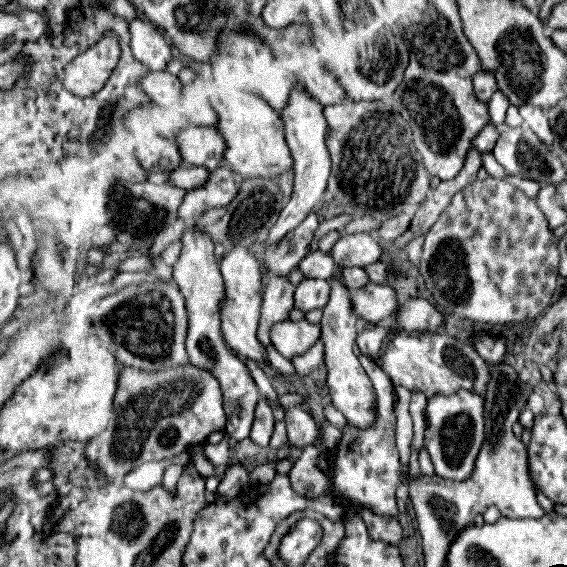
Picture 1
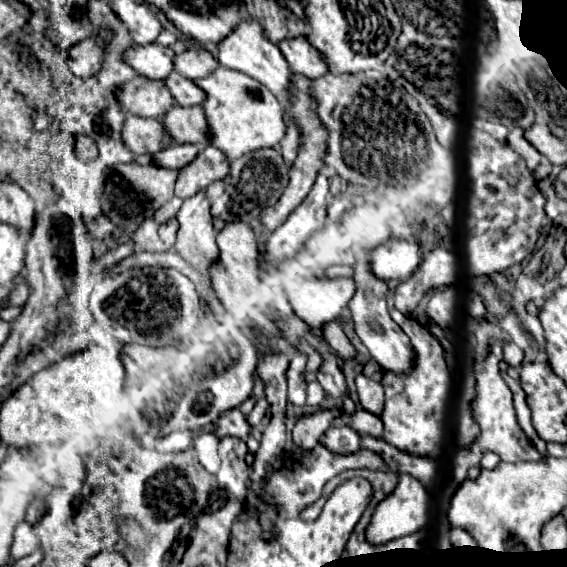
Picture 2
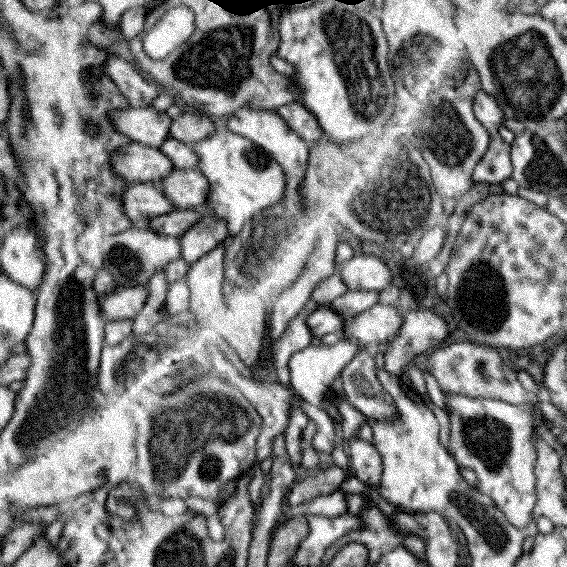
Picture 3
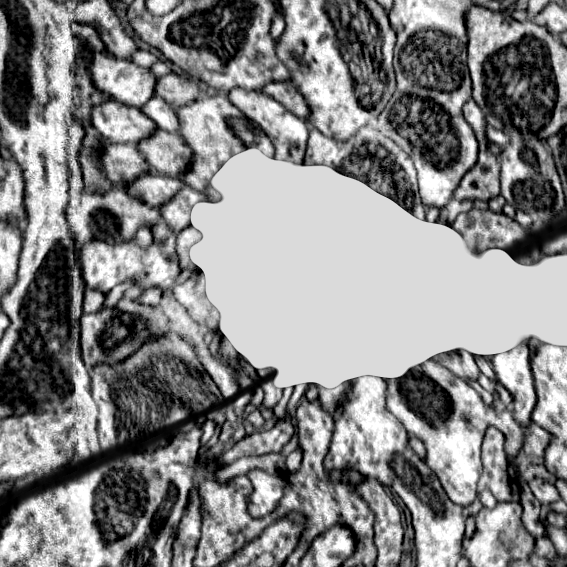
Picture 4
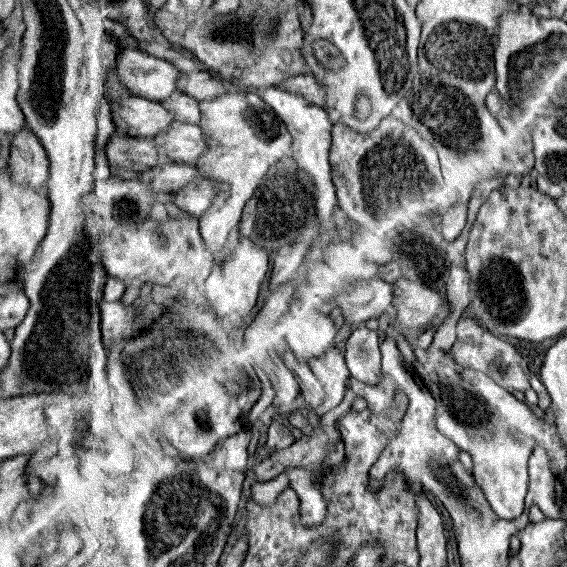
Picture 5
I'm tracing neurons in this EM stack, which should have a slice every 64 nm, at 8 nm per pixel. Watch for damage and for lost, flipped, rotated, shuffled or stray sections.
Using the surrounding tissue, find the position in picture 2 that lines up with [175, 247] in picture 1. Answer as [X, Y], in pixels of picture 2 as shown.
[178, 228]

